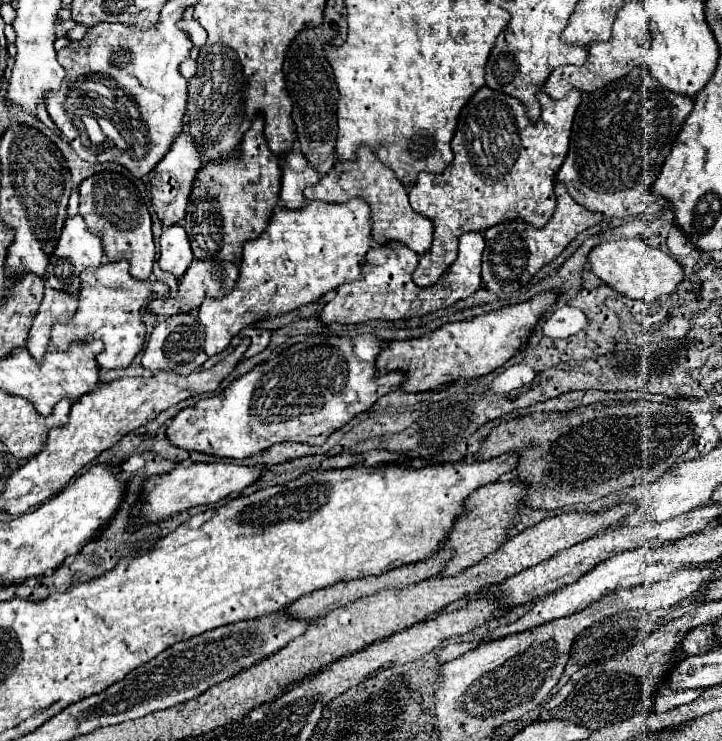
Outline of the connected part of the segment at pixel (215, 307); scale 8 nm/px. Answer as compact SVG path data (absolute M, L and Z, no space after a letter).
M360 198L348 200L346 204L330 204L322 200L312 200L298 210L288 210L284 206L276 208L262 236L248 240L244 244L240 276L236 280L234 290L230 290L222 298L204 300L202 306L198 308L198 322L204 326L204 332L206 332L206 338L204 338L206 354L208 356L220 354L242 328L250 326L256 320L262 320L270 314L286 314L290 310L296 310L308 302L318 300L320 296L338 288L340 284L360 278L360 262L370 250L370 236L372 236L370 228L372 228L370 208Z

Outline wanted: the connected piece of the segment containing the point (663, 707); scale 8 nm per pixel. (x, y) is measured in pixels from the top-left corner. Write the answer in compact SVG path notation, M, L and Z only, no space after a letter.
M664 676L662 682L658 684L656 688L656 696L654 696L654 712L666 712L674 706L680 706L680 704L688 704L692 702L694 698L698 698L702 694L702 690L686 690L686 692L668 692L664 688L664 684L668 682L668 678Z

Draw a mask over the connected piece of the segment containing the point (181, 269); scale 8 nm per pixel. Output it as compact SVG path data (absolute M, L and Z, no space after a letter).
M182 224L164 226L164 232L160 236L160 258L158 258L160 268L172 272L176 278L182 278L192 260L194 254L184 226Z

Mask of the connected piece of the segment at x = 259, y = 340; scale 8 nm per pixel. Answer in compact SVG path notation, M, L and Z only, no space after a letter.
M250 326L252 344L246 350L244 358L250 358L250 356L256 356L258 352L262 352L268 346L268 342L270 342L270 334L272 334L272 330L266 330L266 328L260 328L260 326Z

